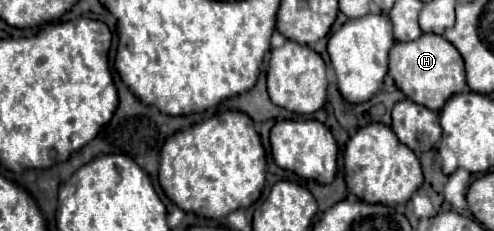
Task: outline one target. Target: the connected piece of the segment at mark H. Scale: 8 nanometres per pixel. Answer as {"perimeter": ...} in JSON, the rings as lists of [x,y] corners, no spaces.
{"perimeter":[[[424,33],[416,41],[408,43],[394,43],[390,49],[390,77],[410,101],[416,101],[432,111],[440,111],[448,97],[466,89],[464,61],[458,49],[434,33]]]}

